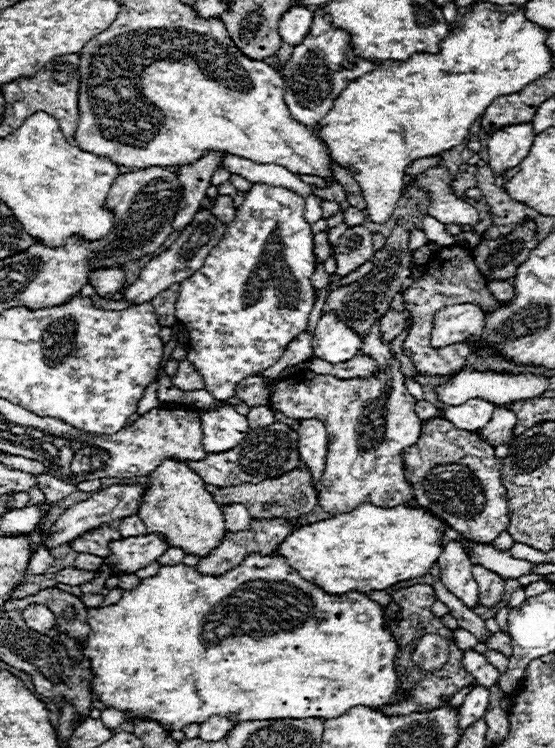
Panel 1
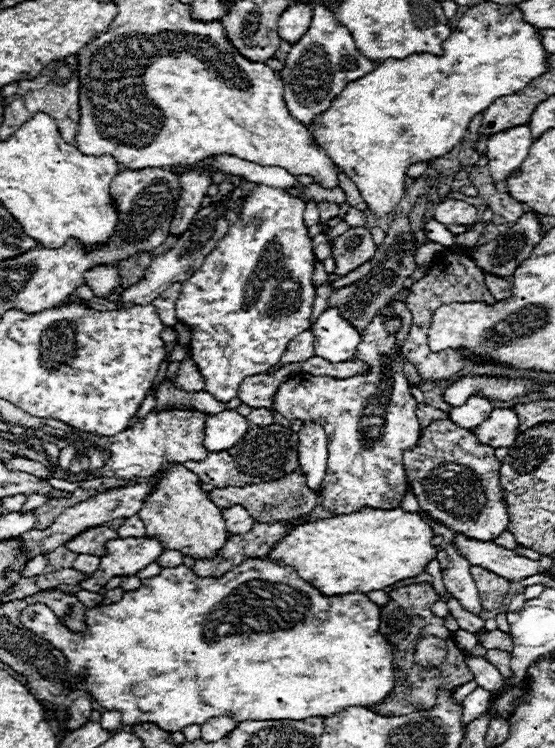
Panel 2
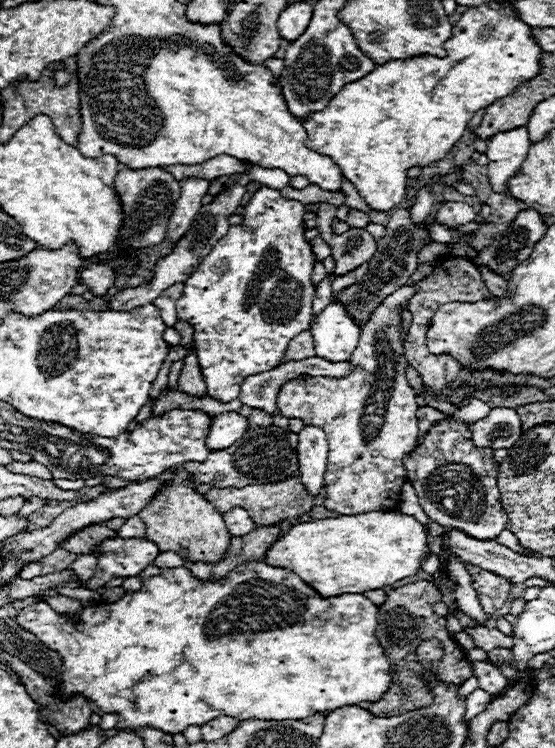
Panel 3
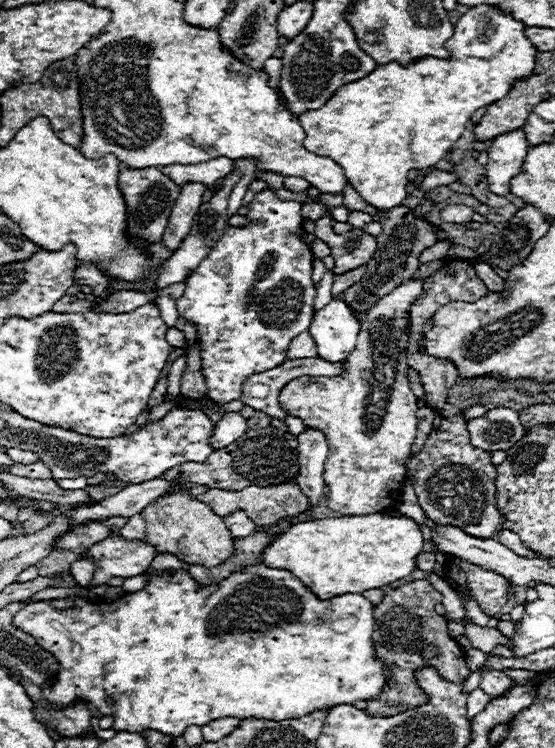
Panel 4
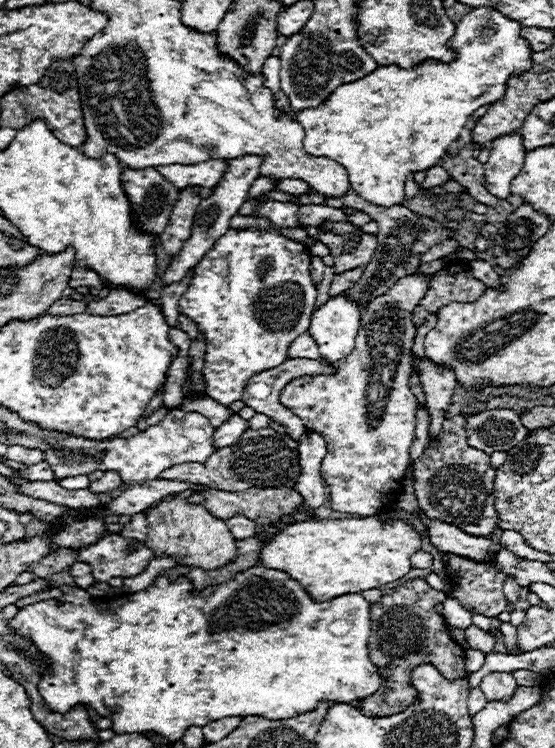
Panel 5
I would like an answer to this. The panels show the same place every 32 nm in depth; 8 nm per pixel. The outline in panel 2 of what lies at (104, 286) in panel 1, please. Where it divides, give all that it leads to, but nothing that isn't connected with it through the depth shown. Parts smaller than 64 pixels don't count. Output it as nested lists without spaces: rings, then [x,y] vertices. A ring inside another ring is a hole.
[[[96,266],[84,274],[84,284],[88,284],[94,296],[108,298],[120,284],[118,270],[114,266]]]

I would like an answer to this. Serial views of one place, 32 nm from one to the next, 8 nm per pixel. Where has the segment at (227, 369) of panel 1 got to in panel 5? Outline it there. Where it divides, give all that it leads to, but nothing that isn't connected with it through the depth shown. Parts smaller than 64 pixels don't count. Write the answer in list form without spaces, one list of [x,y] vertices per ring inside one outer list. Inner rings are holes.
[[[266,202],[258,208],[256,216],[268,216],[272,220],[274,226],[298,226],[298,218],[296,218],[298,206],[290,204],[290,202]],[[228,230],[216,244],[214,248],[198,262],[198,266],[194,268],[194,278],[192,278],[192,284],[188,286],[188,292],[184,292],[184,296],[180,298],[180,308],[178,308],[182,314],[186,314],[188,318],[192,318],[198,326],[200,326],[200,332],[206,334],[206,340],[208,340],[208,346],[206,346],[206,356],[204,356],[204,368],[202,368],[202,374],[204,374],[204,380],[206,380],[206,394],[210,398],[214,398],[218,404],[232,404],[236,400],[242,400],[242,392],[248,384],[248,380],[252,376],[256,376],[258,372],[264,372],[268,368],[276,368],[280,366],[284,360],[288,360],[288,346],[302,334],[308,330],[310,326],[310,316],[312,312],[316,310],[316,284],[312,282],[310,278],[310,252],[304,244],[300,242],[292,242],[288,238],[282,238],[278,232],[258,232],[258,230]]]

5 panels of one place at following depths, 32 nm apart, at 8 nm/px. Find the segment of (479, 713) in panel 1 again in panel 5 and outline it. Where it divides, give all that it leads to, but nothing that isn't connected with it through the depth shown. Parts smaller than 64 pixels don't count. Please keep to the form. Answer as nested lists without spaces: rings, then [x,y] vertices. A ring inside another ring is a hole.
[[[474,688],[474,690],[470,692],[470,696],[468,696],[468,708],[470,708],[472,716],[474,716],[476,712],[480,712],[486,704],[488,704],[488,700],[486,700],[484,692],[482,692],[480,688]]]

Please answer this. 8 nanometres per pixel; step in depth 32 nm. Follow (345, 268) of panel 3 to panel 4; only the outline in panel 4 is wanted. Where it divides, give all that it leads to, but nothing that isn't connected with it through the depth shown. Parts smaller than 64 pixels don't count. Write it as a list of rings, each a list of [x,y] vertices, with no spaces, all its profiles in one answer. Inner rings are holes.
[[[332,228],[320,232],[320,240],[326,242],[334,258],[334,274],[344,274],[358,266],[368,264],[376,252],[376,238],[364,230],[350,230],[346,234],[334,234]]]

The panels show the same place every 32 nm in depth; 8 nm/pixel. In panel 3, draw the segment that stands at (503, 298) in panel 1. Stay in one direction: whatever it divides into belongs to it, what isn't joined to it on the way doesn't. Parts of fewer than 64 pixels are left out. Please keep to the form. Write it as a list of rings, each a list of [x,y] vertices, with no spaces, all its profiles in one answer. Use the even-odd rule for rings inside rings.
[[[478,266],[478,272],[480,272],[480,276],[482,276],[486,288],[488,288],[494,296],[500,296],[500,298],[502,298],[502,296],[506,294],[508,284],[506,284],[506,280],[504,280],[502,276],[494,274],[494,272],[492,272],[490,268],[486,268],[486,266]]]

